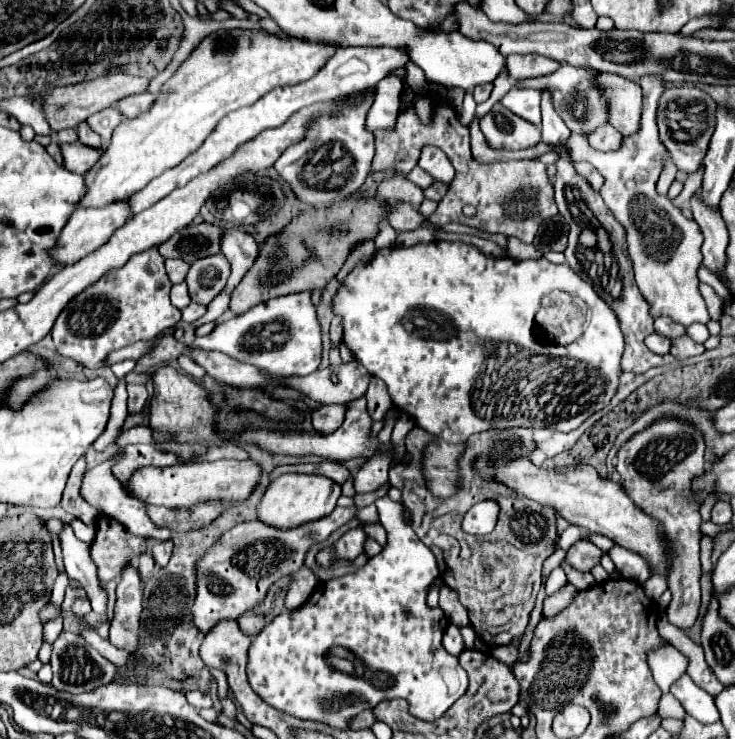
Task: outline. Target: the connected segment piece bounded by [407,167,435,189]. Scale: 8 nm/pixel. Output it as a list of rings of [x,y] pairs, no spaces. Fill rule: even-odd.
[[[415,167],[407,177],[409,177],[409,181],[413,181],[415,185],[419,185],[419,187],[423,187],[423,189],[435,181],[435,179],[433,179],[427,171],[423,171],[421,167]]]

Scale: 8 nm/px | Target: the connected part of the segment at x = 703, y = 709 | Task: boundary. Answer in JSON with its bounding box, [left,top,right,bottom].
[671,673,719,723]

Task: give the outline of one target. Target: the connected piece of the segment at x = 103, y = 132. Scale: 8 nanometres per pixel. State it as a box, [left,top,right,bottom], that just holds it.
[87,107,123,143]

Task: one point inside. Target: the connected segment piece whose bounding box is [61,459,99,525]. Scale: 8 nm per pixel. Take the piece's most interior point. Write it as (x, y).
(72, 502)

